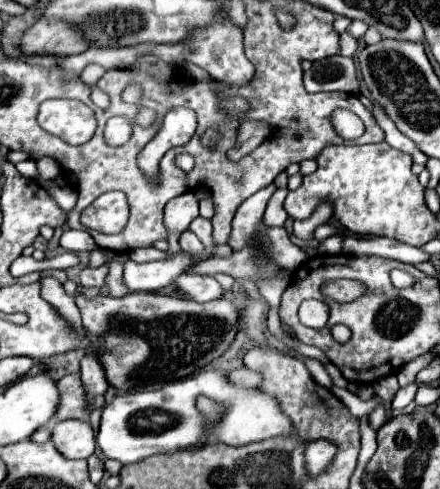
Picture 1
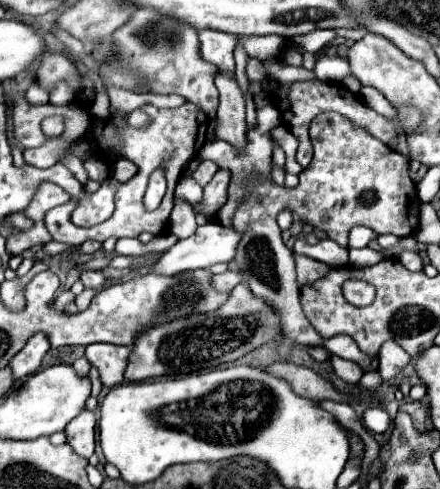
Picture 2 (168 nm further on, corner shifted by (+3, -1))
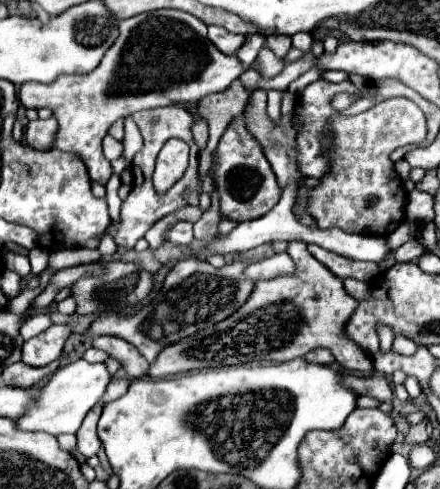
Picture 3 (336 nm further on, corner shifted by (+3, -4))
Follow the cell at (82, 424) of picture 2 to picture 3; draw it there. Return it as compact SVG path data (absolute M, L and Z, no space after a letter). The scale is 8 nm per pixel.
M95 406L95 410L91 410L91 414L87 414L87 418L83 420L83 426L77 430L77 450L85 458L95 456L101 448L101 440L95 430L99 416L101 416L101 406Z

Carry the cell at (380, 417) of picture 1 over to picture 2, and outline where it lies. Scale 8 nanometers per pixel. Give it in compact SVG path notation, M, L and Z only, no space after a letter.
M377 370L365 372L360 380L360 384L370 392L375 392L377 386L382 383L382 378Z

